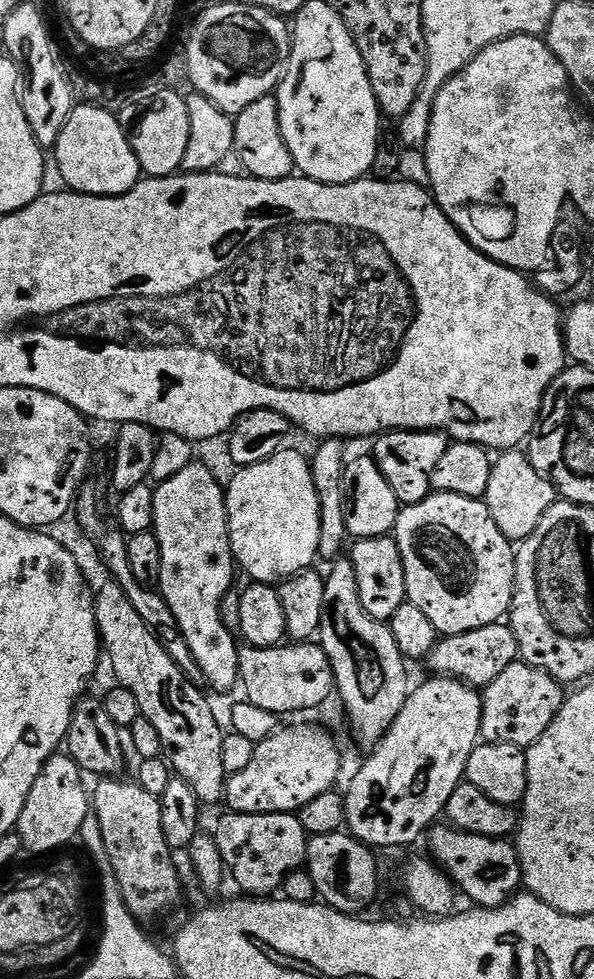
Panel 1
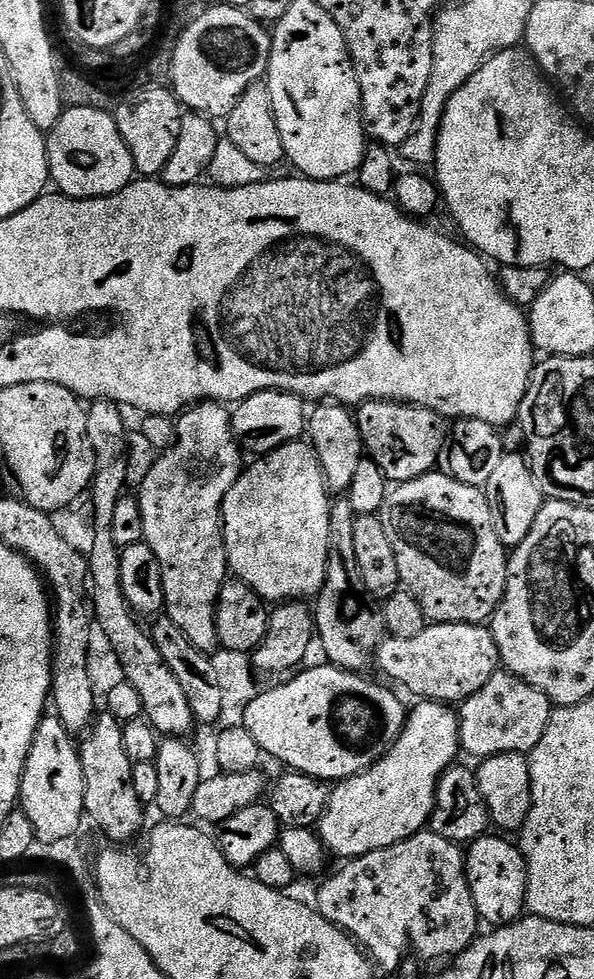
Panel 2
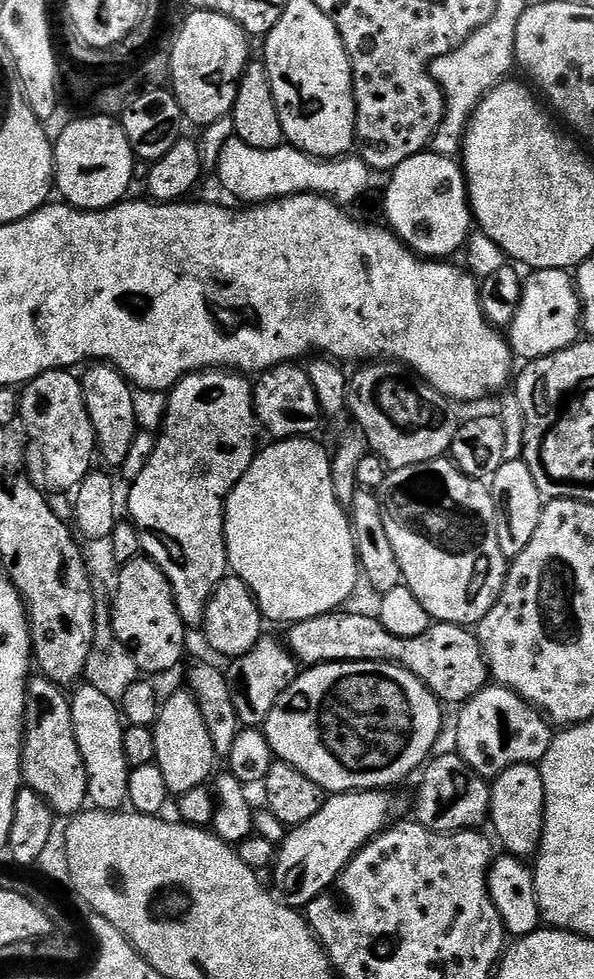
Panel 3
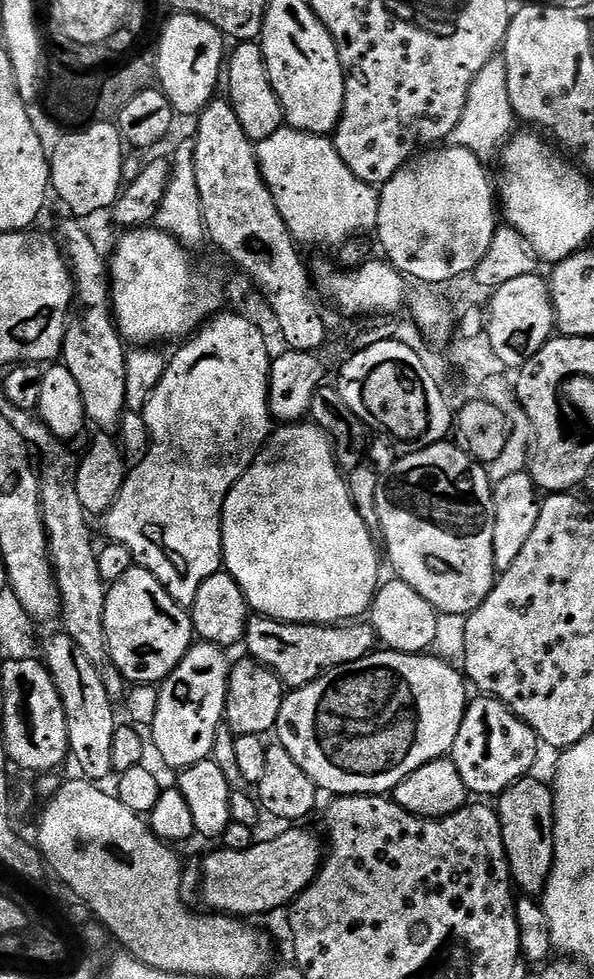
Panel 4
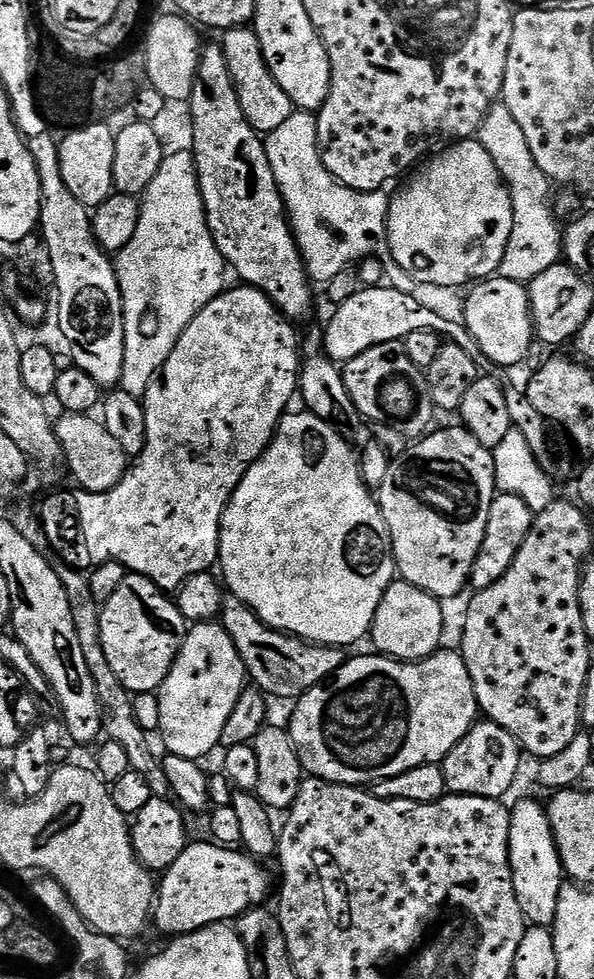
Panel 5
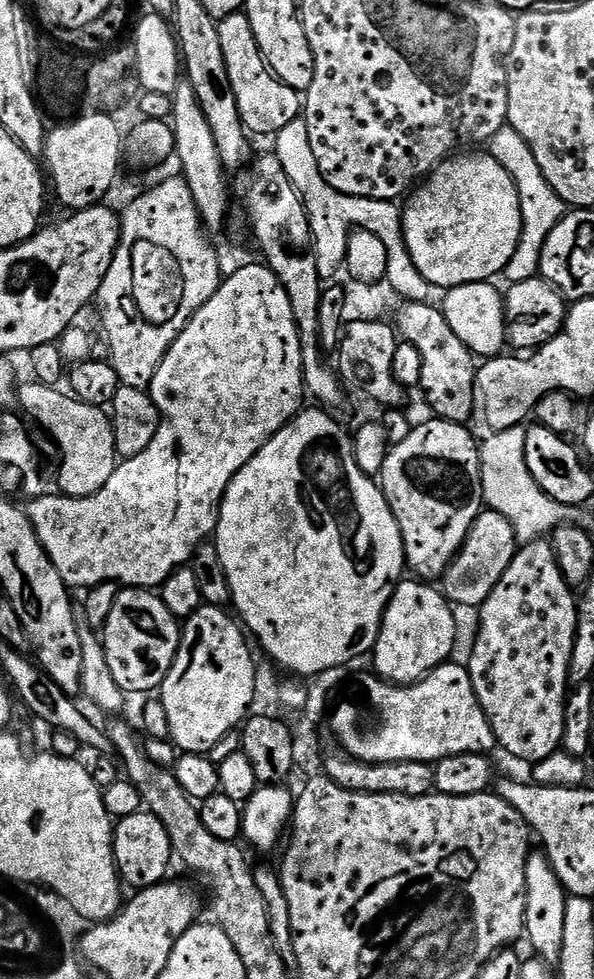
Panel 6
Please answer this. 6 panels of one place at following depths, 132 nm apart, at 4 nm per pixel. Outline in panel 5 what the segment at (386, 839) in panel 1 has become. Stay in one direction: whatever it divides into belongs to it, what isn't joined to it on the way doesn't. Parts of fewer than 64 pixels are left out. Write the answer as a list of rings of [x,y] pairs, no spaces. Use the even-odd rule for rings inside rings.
[[[189,842],[178,854],[178,862],[163,873],[154,901],[154,928],[160,932],[183,934],[209,928],[212,924],[235,921],[251,908],[263,905],[272,880],[259,859],[244,850],[215,842]]]

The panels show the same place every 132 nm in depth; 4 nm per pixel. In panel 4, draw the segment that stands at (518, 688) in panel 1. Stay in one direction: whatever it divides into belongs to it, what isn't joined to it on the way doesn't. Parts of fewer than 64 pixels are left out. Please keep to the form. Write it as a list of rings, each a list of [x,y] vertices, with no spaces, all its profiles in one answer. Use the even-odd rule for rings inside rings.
[[[480,694],[464,711],[450,759],[454,766],[458,766],[458,774],[462,774],[462,782],[466,782],[473,797],[498,798],[512,784],[517,784],[531,773],[528,771],[535,766],[539,752],[542,752],[542,745],[526,722],[519,720],[501,700]]]

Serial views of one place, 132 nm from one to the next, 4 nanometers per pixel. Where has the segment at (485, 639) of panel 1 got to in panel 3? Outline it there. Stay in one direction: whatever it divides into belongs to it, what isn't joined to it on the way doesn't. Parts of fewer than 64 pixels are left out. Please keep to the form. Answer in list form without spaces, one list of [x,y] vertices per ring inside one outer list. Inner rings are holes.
[[[337,610],[322,614],[318,618],[306,618],[287,629],[288,649],[301,665],[341,664],[351,660],[354,662],[382,662],[384,660],[388,664],[397,664],[410,670],[410,674],[418,677],[441,702],[445,705],[456,704],[455,706],[467,704],[471,696],[477,696],[489,683],[488,661],[484,659],[484,652],[480,648],[477,633],[469,630],[465,625],[436,622],[414,638],[398,638],[398,634],[390,634],[386,631],[375,615],[367,616],[364,612],[348,611]]]

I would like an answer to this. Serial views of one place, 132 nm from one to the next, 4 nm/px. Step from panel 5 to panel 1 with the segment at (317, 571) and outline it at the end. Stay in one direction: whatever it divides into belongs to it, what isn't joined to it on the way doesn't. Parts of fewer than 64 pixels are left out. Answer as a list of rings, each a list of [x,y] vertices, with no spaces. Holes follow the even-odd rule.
[[[289,446],[281,451],[274,453],[270,458],[266,458],[257,464],[251,464],[249,468],[240,468],[237,476],[229,484],[226,484],[226,499],[228,501],[228,533],[232,543],[232,554],[237,565],[244,567],[244,572],[257,584],[279,585],[281,582],[297,576],[300,572],[309,571],[316,560],[316,555],[322,551],[320,543],[320,499],[314,486],[312,477],[312,465],[307,455],[303,456],[300,452],[295,452],[295,447]]]

